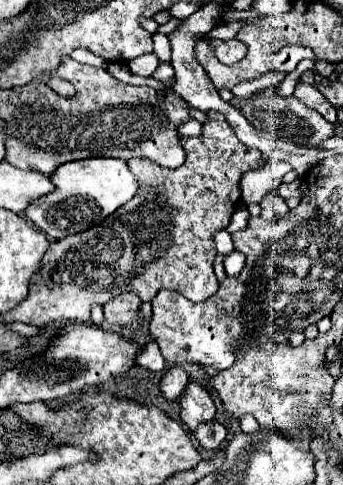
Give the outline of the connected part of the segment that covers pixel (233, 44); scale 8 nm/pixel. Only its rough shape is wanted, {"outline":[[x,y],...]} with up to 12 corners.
{"outline":[[207,37],[213,53],[225,65],[245,57],[245,45],[237,39]]}

